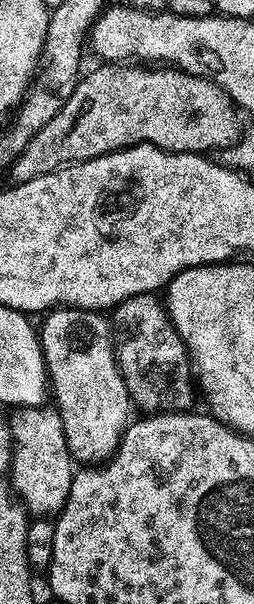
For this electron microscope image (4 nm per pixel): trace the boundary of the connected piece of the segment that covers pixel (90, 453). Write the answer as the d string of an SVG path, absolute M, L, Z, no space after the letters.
M56 307L42 318L43 329L39 333L39 342L43 345L43 358L47 364L49 389L53 394L59 418L65 427L67 449L72 458L79 463L103 463L118 449L123 433L129 424L127 412L133 409L125 379L119 370L117 360L117 341L113 336L113 325L102 312L93 309L72 309Z

